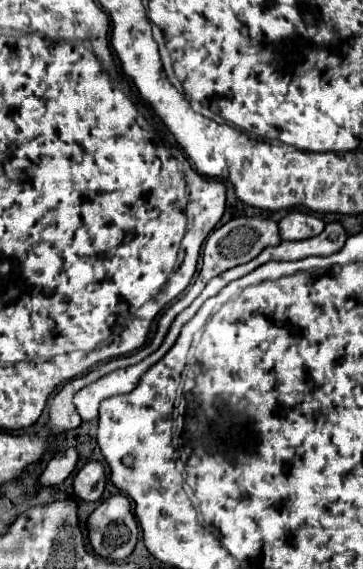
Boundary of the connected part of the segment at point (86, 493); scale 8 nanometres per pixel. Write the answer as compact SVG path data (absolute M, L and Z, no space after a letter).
M90 460L74 478L74 492L82 500L100 500L104 486L106 486L106 470L96 460Z

